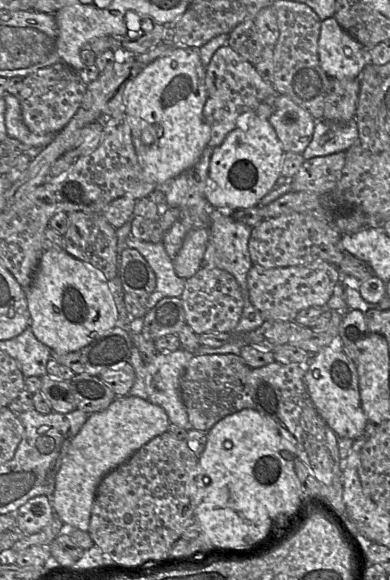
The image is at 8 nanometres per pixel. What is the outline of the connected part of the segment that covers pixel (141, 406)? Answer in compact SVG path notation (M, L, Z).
M137 396L116 397L103 411L92 413L72 439L56 474L50 501L54 514L67 528L88 531L97 487L108 473L124 464L150 440L168 431L165 410Z

